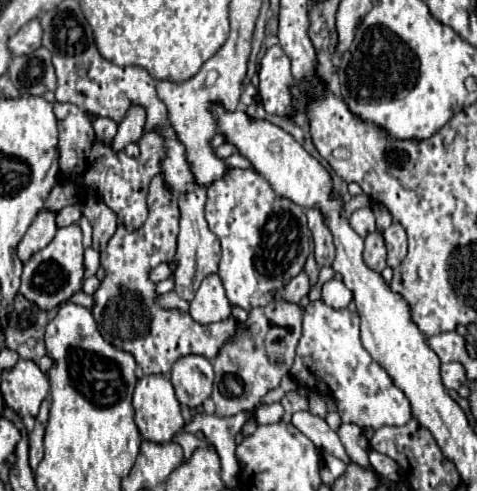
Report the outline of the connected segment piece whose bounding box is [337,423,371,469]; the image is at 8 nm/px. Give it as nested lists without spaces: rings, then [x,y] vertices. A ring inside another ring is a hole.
[[[343,423],[337,433],[339,433],[339,439],[345,445],[345,451],[351,457],[351,461],[357,463],[359,467],[371,469],[369,459],[367,459],[367,455],[369,455],[369,441],[365,439],[363,429],[359,429],[357,425],[351,425],[351,423]]]

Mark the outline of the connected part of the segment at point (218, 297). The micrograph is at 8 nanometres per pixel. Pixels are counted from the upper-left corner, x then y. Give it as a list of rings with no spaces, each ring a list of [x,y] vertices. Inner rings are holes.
[[[211,273],[201,281],[201,287],[195,299],[191,301],[189,313],[201,325],[209,325],[231,315],[231,305],[225,295],[221,277],[217,273]]]

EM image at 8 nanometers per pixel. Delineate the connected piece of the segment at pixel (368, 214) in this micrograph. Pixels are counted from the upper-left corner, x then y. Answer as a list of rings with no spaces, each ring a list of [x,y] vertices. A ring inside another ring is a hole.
[[[369,207],[357,209],[357,211],[349,217],[349,221],[351,221],[351,227],[353,227],[361,237],[369,235],[369,233],[375,229],[375,215],[373,215],[373,211],[371,211]]]

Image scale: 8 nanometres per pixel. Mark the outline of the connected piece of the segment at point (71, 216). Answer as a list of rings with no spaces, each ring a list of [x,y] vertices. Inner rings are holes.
[[[69,205],[69,207],[63,207],[59,213],[57,213],[57,225],[59,227],[65,227],[69,223],[77,223],[81,217],[81,211],[75,207],[75,205]]]

